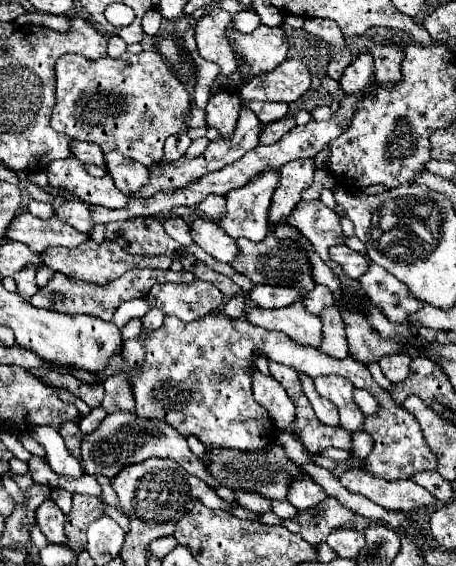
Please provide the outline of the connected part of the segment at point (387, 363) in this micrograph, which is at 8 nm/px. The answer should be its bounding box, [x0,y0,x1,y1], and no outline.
[378,353,412,383]

